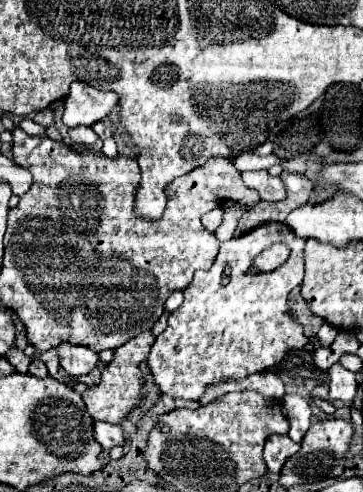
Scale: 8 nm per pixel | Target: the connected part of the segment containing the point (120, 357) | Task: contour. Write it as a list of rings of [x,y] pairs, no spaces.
[[[148,330],[148,332],[142,332],[140,336],[136,336],[136,340],[128,340],[128,344],[124,344],[124,348],[116,348],[112,362],[106,364],[106,368],[102,370],[100,384],[90,388],[84,394],[86,410],[94,420],[118,424],[122,418],[126,418],[128,410],[138,402],[138,398],[142,394],[142,378],[140,378],[138,364],[144,360],[144,356],[148,356],[148,352],[154,344],[154,338],[156,336]]]

